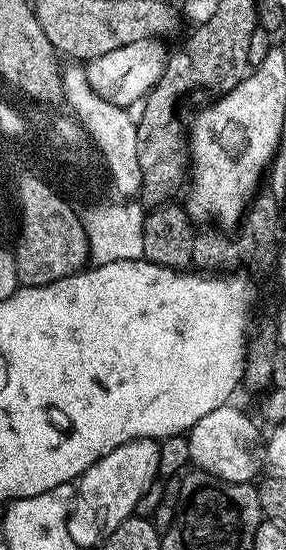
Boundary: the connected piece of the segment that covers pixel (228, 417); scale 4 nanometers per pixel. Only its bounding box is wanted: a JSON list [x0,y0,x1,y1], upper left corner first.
[189,403,263,483]

